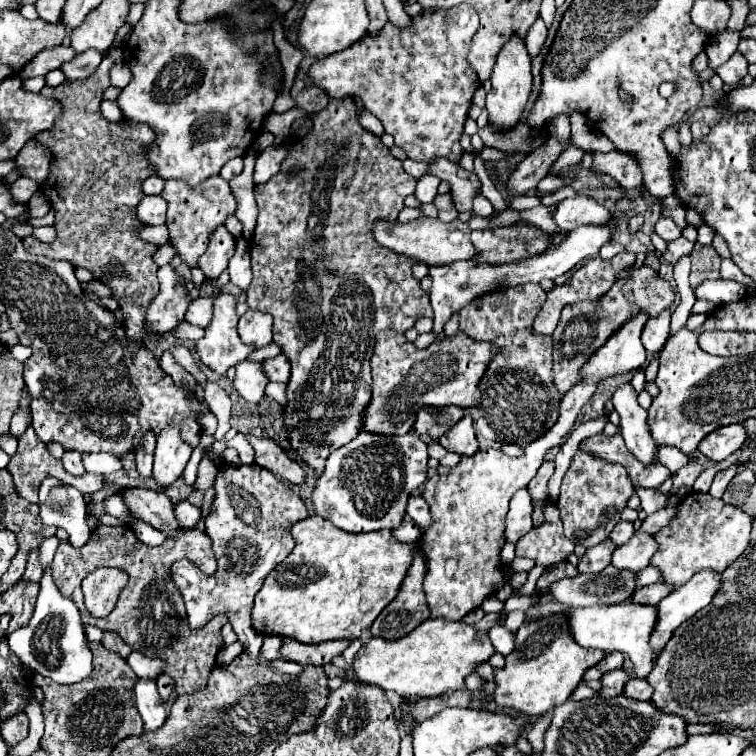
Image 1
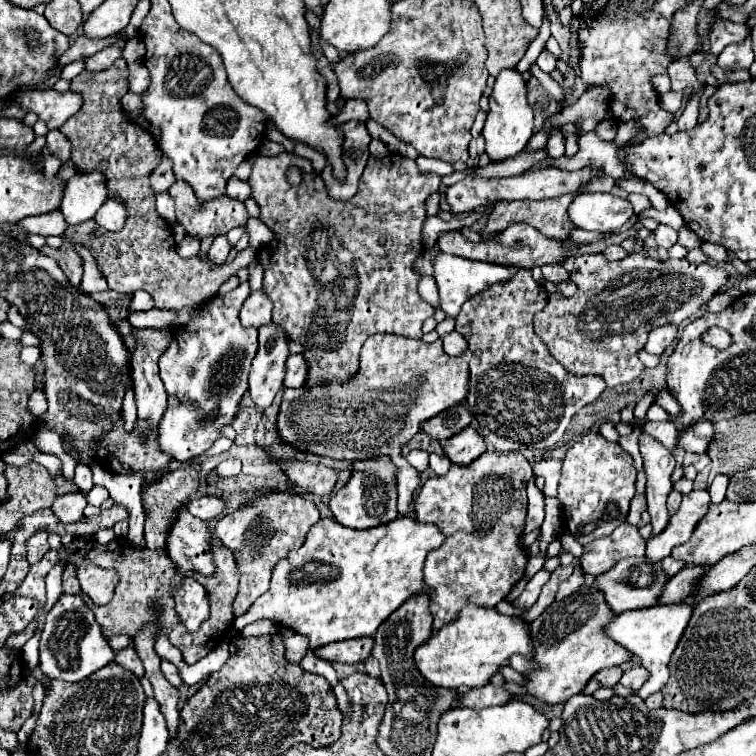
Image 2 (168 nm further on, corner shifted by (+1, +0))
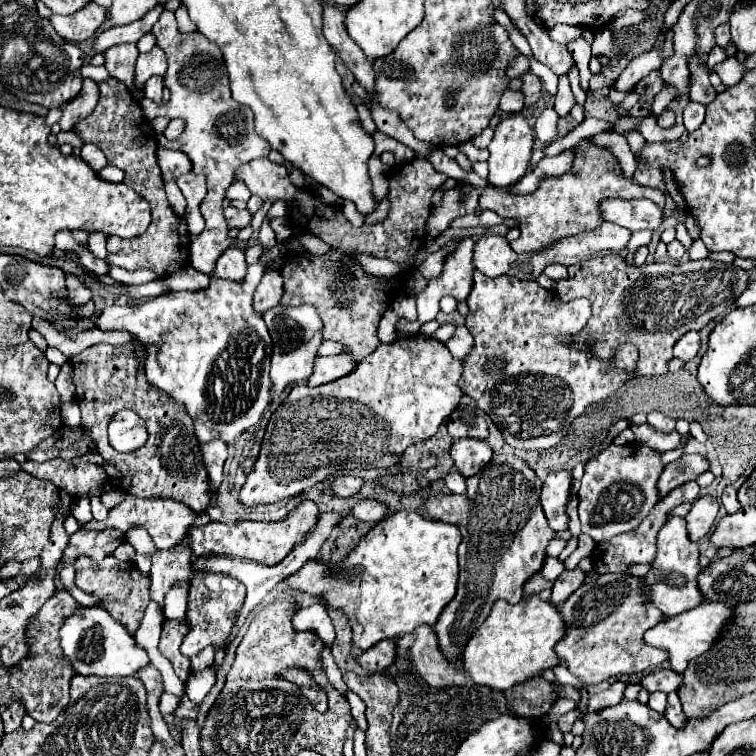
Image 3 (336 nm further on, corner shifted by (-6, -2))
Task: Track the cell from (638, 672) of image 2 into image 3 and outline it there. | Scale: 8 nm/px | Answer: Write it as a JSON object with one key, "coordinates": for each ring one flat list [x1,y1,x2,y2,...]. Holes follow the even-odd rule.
{"coordinates":[[661,667,661,669,655,669,647,675,641,677,641,687,647,689,649,693,653,691,663,691,663,693,669,693,669,691,677,691,679,685,681,685,681,675,667,669,667,667]]}

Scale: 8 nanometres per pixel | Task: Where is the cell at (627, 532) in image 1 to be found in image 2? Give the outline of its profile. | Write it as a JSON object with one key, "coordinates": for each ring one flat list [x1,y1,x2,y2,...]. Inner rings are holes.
{"coordinates":[[636,493,634,495,634,499,632,499,632,505,630,505,630,513,628,513,628,523,634,523,634,525,638,525,638,521,640,521,640,515,646,511,646,493]]}

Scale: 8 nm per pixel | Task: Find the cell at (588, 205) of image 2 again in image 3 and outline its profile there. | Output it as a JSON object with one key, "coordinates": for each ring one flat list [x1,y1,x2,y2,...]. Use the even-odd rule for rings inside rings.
{"coordinates":[[605,199,599,203,601,219,627,227,631,231,637,229,657,229,665,213,647,199]]}

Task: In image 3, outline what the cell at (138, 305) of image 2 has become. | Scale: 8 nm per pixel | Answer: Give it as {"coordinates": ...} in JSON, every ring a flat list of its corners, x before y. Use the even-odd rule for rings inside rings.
{"coordinates":[[255,263,247,267,245,281,239,285,235,281,211,277,209,287,195,293,177,291,171,295,159,295,147,299,139,305,127,305,127,307,113,305,103,309,103,313,95,323,101,329,125,329,129,333,133,331,139,337,139,341,147,345,145,373,149,377,149,383,167,391,185,407,187,415,193,419,195,437,201,445,213,439,221,439,223,443,235,441,235,437,239,437,249,427,259,423,263,409,271,401,267,393,267,389,271,387,269,381,271,337,267,333,263,317,259,317,251,309,253,293,263,273,265,267,261,263]]}

